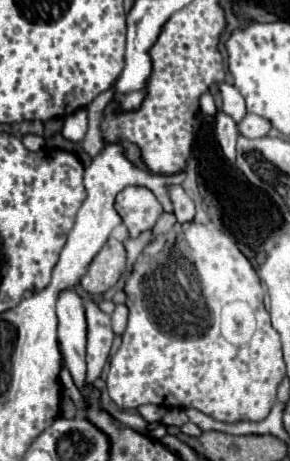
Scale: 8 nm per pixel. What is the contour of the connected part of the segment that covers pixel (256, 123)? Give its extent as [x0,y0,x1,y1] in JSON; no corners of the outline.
[239,114,271,138]

